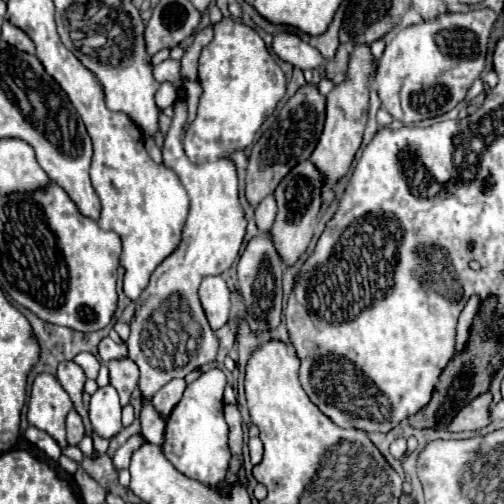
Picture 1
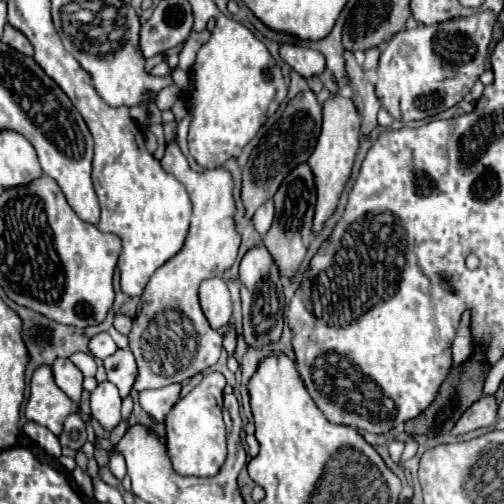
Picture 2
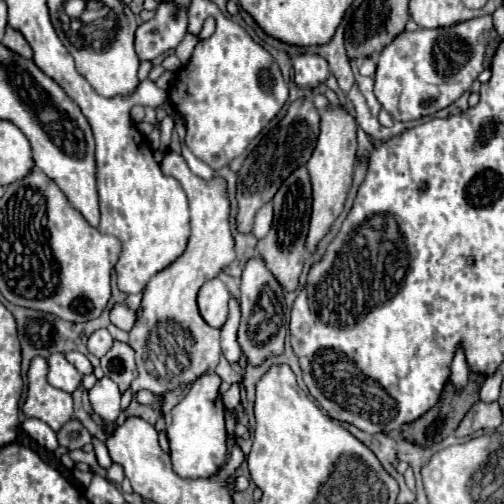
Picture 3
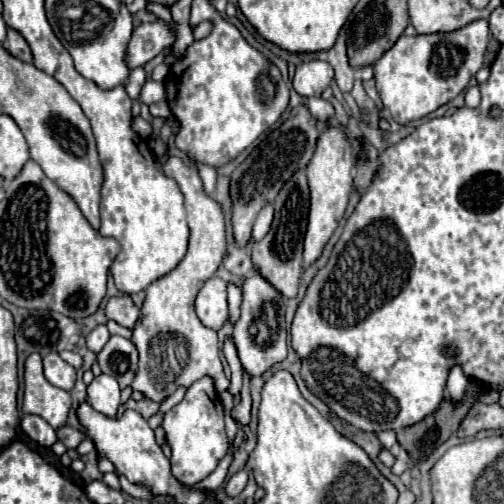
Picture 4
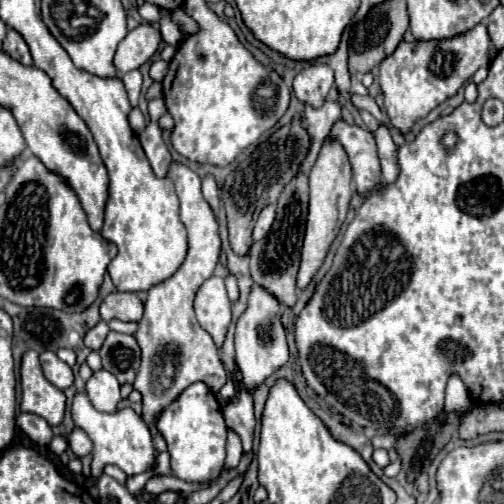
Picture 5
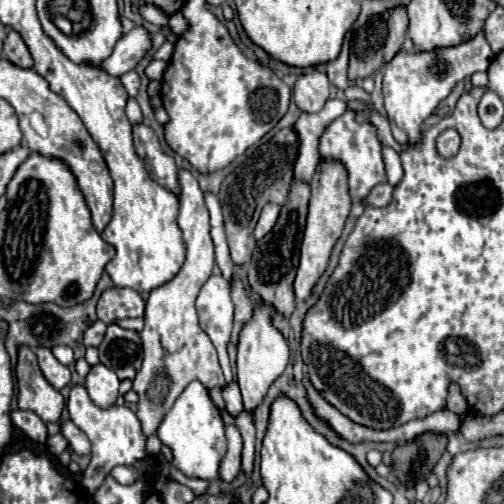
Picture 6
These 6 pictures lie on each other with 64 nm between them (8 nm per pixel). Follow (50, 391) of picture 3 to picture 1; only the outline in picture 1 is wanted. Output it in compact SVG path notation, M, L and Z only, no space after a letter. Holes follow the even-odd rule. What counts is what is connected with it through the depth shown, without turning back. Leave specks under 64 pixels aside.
M40 374L34 380L32 396L28 404L28 422L44 432L48 432L60 448L66 448L66 414L74 408L68 392L60 386L54 376Z

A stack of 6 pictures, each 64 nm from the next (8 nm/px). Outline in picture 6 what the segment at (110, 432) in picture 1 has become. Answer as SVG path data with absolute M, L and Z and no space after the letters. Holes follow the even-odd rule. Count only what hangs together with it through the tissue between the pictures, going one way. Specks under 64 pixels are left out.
M104 364L92 366L90 374L86 376L88 396L98 408L110 408L116 402L118 386L120 386L120 380L116 372L106 368Z

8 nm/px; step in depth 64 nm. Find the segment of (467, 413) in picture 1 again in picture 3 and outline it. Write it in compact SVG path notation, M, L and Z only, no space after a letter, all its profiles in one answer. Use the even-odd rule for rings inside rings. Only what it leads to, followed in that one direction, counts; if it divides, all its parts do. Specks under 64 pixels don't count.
M476 402L468 414L464 416L464 420L460 422L460 426L456 428L456 436L468 436L476 430L482 428L498 428L502 424L502 410L498 406L498 402Z

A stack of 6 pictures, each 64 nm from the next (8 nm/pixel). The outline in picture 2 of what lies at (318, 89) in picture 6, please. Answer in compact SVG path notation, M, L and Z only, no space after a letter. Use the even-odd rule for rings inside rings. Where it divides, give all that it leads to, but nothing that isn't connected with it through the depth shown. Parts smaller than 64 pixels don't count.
M280 44L280 58L286 60L304 78L322 74L322 70L326 68L326 60L318 50L298 44Z

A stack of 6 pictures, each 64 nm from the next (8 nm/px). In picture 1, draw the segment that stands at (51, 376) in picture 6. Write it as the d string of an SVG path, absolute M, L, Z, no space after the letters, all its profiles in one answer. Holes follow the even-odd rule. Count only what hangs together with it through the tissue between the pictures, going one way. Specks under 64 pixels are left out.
M64 362L60 364L58 368L58 374L56 374L58 382L62 384L62 388L70 394L72 402L74 402L74 408L80 412L80 416L84 418L84 426L86 426L86 434L92 434L90 430L90 424L88 424L88 418L86 418L86 408L82 406L82 390L84 390L84 382L86 382L86 376L84 376L84 370L76 364L76 362Z

